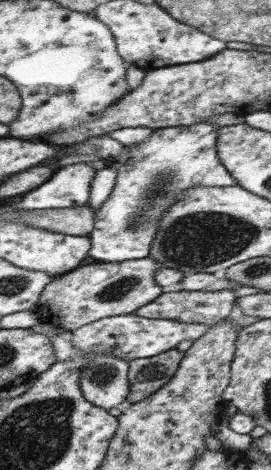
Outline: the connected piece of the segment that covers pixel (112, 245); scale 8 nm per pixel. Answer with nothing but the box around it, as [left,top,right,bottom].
[87,123,236,263]

